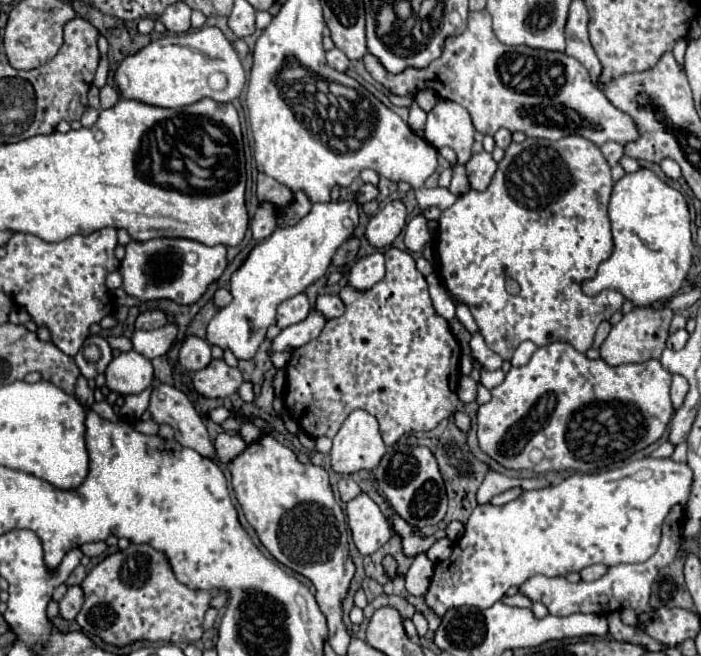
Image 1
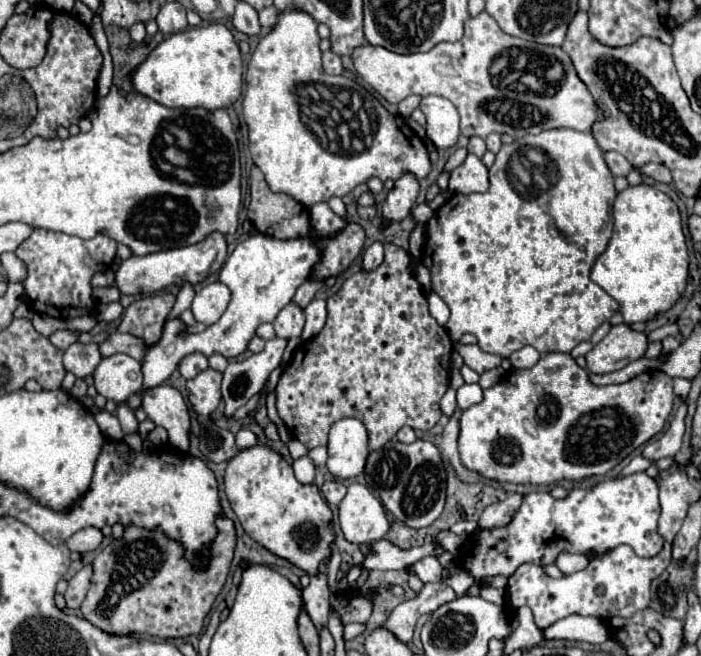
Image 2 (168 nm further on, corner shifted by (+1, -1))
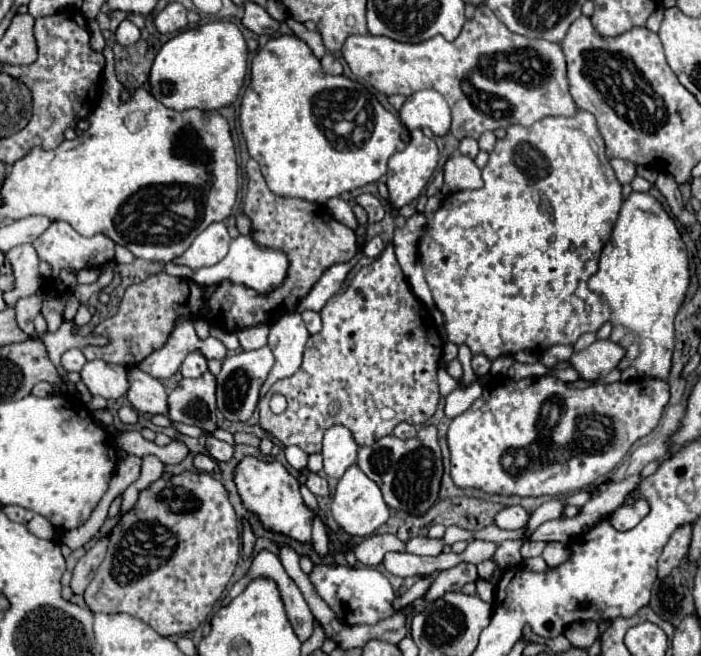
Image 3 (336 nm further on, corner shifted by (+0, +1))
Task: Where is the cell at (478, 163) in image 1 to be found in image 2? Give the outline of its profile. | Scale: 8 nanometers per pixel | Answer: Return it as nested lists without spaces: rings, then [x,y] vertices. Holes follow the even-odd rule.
[[[467,155],[467,159],[451,171],[447,193],[485,193],[489,189],[487,167],[479,157]]]

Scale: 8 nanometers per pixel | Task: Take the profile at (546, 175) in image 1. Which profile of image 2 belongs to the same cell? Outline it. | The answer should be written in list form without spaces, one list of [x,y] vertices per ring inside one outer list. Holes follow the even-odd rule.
[[[559,127],[559,129],[541,131],[539,135],[525,135],[517,141],[513,141],[511,145],[503,145],[495,157],[493,167],[491,167],[491,189],[485,195],[475,195],[475,193],[473,195],[451,195],[425,225],[425,233],[427,233],[425,253],[427,253],[427,257],[431,257],[431,267],[429,267],[431,289],[451,309],[451,317],[445,325],[449,337],[453,341],[457,341],[461,335],[473,333],[477,337],[477,345],[485,353],[495,353],[501,357],[509,357],[513,351],[517,351],[525,345],[535,347],[539,353],[553,353],[553,351],[569,353],[577,343],[589,341],[593,331],[601,323],[609,321],[613,313],[619,311],[619,305],[615,303],[615,299],[611,299],[597,283],[593,283],[589,279],[595,259],[605,251],[605,247],[611,239],[613,227],[609,227],[609,225],[611,225],[611,207],[613,207],[615,197],[617,197],[617,191],[613,187],[613,175],[611,175],[609,167],[605,165],[603,151],[595,143],[595,137],[591,135],[591,131],[575,131],[575,129]]]

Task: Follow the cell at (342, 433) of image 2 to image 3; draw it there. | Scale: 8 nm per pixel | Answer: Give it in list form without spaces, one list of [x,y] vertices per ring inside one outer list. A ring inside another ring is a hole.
[[[334,425],[324,435],[324,473],[328,477],[340,479],[348,467],[356,463],[358,445],[352,437],[352,431],[344,425]]]

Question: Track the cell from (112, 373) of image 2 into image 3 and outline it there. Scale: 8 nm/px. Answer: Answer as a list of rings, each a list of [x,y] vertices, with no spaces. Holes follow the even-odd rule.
[[[94,359],[84,365],[80,375],[92,395],[102,395],[104,399],[120,399],[128,393],[130,369],[134,369],[134,365],[110,365],[102,359]]]

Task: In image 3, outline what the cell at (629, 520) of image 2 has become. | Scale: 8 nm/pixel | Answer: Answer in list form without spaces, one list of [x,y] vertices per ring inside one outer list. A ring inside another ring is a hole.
[[[632,491],[630,497],[634,499],[632,503],[620,505],[610,513],[610,521],[616,531],[634,529],[648,515],[648,501],[644,501],[644,497],[640,497],[640,493],[636,491]]]

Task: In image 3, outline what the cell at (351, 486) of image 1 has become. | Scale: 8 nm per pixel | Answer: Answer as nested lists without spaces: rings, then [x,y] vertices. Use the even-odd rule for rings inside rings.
[[[310,473],[308,477],[308,489],[314,493],[314,495],[322,495],[322,497],[330,497],[330,487],[328,487],[328,481],[316,473]]]

